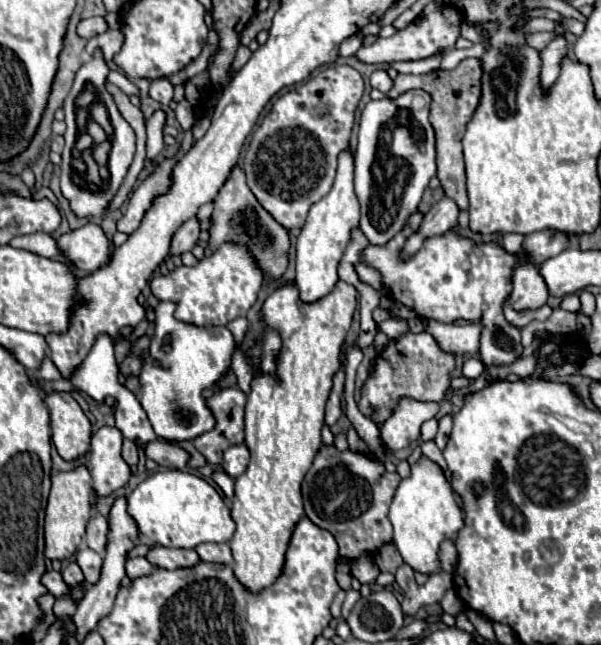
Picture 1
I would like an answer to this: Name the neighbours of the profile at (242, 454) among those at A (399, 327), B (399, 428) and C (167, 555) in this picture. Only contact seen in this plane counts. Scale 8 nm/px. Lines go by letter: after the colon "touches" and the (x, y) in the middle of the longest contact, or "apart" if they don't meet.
A: apart
B: apart
C: apart

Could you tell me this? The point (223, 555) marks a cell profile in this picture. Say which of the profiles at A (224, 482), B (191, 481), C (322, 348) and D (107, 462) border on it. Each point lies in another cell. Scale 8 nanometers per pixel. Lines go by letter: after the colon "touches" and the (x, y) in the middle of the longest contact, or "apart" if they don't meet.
A: apart
B: touches (209, 542)
C: touches (231, 553)
D: apart

